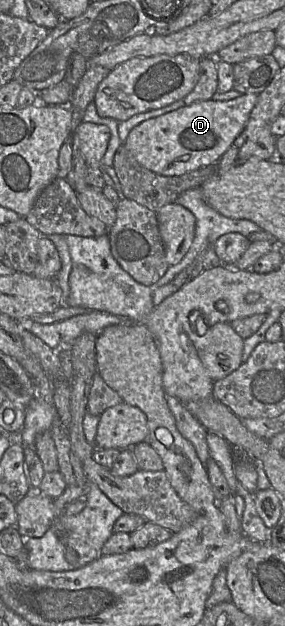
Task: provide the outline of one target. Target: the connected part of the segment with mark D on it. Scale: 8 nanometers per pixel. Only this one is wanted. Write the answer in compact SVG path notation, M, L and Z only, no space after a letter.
M242 94L228 101L209 99L185 105L136 125L123 146L142 166L166 176L216 164L244 130L257 98L258 94Z

